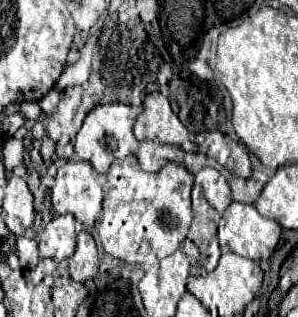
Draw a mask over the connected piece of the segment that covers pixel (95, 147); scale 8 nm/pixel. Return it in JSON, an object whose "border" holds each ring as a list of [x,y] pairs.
{"border":[[[109,103],[109,105],[93,107],[93,111],[89,111],[89,115],[85,117],[85,121],[77,133],[75,155],[79,159],[91,161],[95,171],[107,173],[113,159],[125,159],[127,155],[137,151],[139,141],[133,135],[133,123],[141,111],[143,111],[143,107],[133,107],[133,105],[123,105],[123,103]]]}

